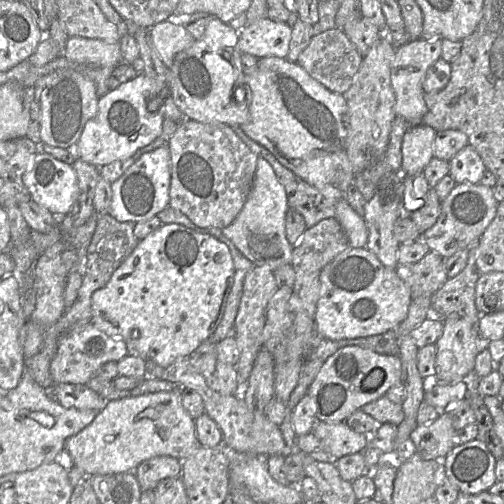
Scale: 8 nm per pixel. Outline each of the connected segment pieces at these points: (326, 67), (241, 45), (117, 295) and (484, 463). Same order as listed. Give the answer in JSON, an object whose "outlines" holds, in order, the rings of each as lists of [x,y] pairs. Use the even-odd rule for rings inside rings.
{"outlines":[[[[335,27],[313,36],[296,63],[328,90],[342,95],[350,88],[362,61],[363,55],[349,37]]],[[[265,17],[246,25],[239,31],[237,47],[241,54],[250,54],[258,59],[265,57],[287,59],[291,34],[292,27],[288,23],[273,21]]],[[[162,224],[139,240],[108,283],[91,298],[91,323],[122,339],[129,354],[168,367],[209,339],[220,323],[233,285],[228,247],[181,224]]],[[[478,438],[454,446],[445,459],[446,480],[455,485],[460,493],[479,494],[488,491],[497,481],[495,476],[496,458]]]]}

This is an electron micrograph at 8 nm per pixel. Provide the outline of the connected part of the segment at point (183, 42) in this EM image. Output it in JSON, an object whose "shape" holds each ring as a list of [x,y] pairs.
{"shape":[[[176,16],[155,24],[148,31],[158,56],[167,68],[171,67],[177,53],[195,41],[186,28],[177,22]]]}

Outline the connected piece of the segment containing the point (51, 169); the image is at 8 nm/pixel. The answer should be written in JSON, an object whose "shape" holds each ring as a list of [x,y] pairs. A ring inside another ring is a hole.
{"shape":[[[38,152],[23,175],[31,198],[56,217],[69,212],[78,194],[77,175],[70,164]]]}

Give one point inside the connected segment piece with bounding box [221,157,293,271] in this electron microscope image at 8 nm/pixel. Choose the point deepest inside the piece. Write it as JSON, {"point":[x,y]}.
{"point":[258,232]}

